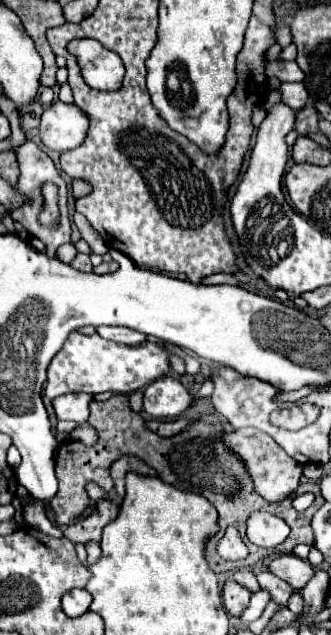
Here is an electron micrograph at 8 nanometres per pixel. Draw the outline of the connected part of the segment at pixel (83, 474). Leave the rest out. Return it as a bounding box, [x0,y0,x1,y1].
[48,395,314,573]

